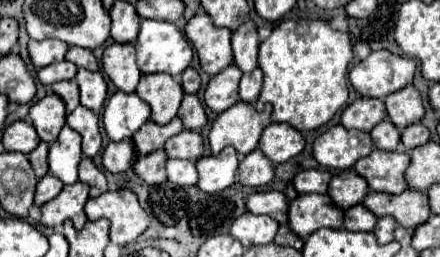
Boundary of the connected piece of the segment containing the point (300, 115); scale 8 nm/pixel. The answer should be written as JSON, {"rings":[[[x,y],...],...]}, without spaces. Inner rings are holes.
{"rings":[[[286,19],[260,43],[258,67],[264,73],[264,87],[258,101],[272,103],[272,123],[290,123],[298,131],[318,129],[346,105],[350,61],[348,33],[330,29],[326,21]]]}

